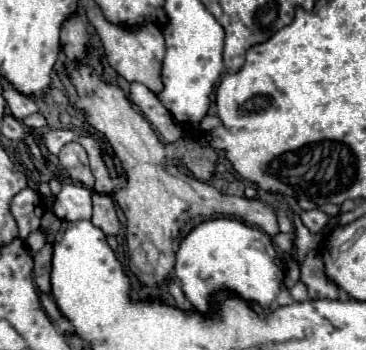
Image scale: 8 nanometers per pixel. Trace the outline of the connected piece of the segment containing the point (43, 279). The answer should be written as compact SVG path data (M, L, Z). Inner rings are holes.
M46 242L44 248L34 256L34 278L40 292L50 294L50 266L52 264L52 244Z

